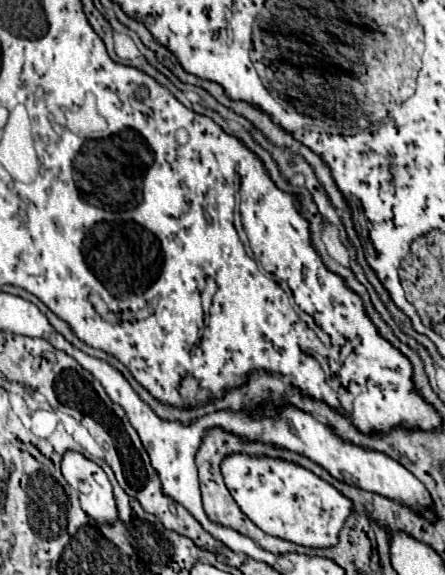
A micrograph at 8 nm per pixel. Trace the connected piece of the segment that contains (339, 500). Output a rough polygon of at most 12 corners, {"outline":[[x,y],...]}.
{"outline":[[228,454],[222,476],[266,534],[338,542],[354,512],[308,468]]}

